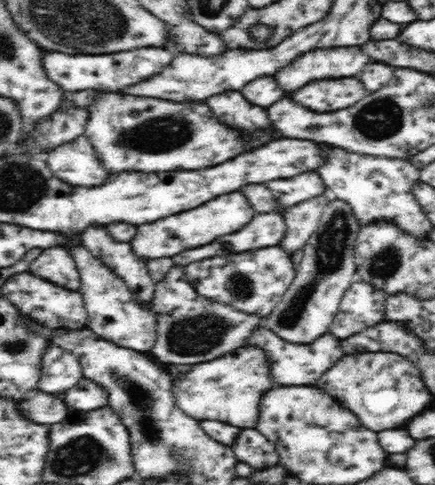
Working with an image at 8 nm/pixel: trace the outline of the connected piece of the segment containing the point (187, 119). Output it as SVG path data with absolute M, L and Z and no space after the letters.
M99 93L89 106L84 136L91 142L108 174L121 172L170 173L173 170L200 170L218 166L248 149L242 134L221 123L204 102L170 102L162 98L135 97L127 93Z

